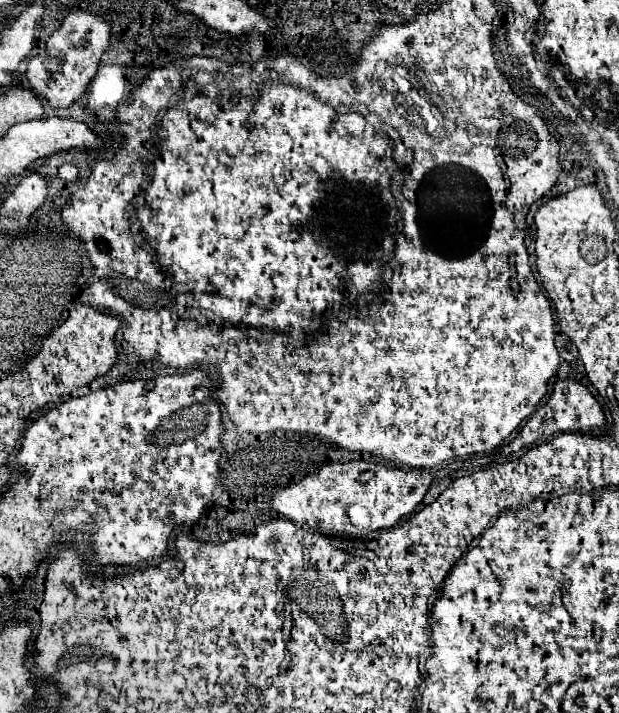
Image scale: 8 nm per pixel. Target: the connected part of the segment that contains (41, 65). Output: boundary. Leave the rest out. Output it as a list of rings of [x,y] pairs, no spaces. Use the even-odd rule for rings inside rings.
[[[83,10],[71,12],[63,20],[61,28],[51,34],[45,50],[29,60],[25,76],[31,84],[31,90],[47,98],[53,108],[69,108],[77,98],[83,96],[87,84],[97,74],[97,66],[105,48],[109,46],[109,38],[111,26],[107,26],[99,14]]]

